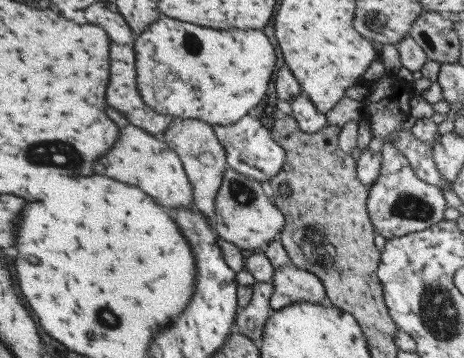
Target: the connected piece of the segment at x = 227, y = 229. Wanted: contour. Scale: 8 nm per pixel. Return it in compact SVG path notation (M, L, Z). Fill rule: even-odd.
M231 169L224 172L223 183L221 183L217 195L215 196L214 213L215 222L213 226L216 228L218 237L229 241L229 243L234 243L247 253L257 251L264 243L278 238L285 223L284 214L282 211L279 211L278 207L275 207L275 204L271 202L267 194L263 192L260 181Z

